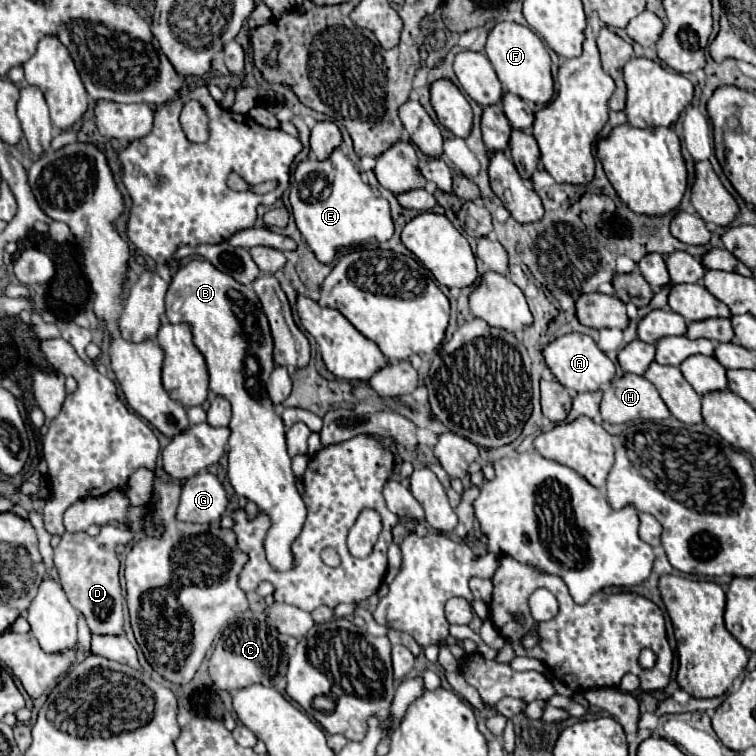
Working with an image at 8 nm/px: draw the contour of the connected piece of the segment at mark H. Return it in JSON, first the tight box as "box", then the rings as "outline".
{"box":[600,373,670,423],"outline":[[[632,373],[612,381],[612,385],[604,391],[600,413],[608,423],[670,417],[670,411],[656,387],[648,379]]]}

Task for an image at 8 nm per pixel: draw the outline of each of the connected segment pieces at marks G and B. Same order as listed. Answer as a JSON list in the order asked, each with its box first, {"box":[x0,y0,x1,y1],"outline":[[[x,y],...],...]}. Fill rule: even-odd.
[{"box":[178,471,228,523],"outline":[[[200,471],[182,485],[178,519],[190,523],[212,523],[222,517],[226,507],[228,497],[218,477],[210,471]]]},{"box":[166,259,306,571],"outline":[[[192,259],[186,265],[182,265],[174,275],[172,283],[166,293],[166,317],[170,323],[188,323],[194,345],[200,349],[200,353],[206,359],[208,373],[210,373],[210,389],[216,395],[226,397],[232,403],[232,425],[230,425],[230,451],[228,451],[228,479],[234,487],[238,497],[246,497],[248,501],[256,503],[260,513],[268,515],[270,527],[264,537],[264,551],[266,559],[272,565],[274,571],[290,571],[294,567],[292,557],[292,543],[300,535],[302,525],[306,521],[306,505],[296,489],[296,477],[290,469],[292,459],[286,451],[286,429],[282,423],[282,417],[274,411],[274,405],[266,393],[266,381],[268,375],[274,369],[272,361],[272,333],[268,327],[268,319],[262,311],[260,299],[256,297],[254,289],[250,285],[242,285],[234,281],[230,275],[224,275],[218,271],[212,263]]]}]

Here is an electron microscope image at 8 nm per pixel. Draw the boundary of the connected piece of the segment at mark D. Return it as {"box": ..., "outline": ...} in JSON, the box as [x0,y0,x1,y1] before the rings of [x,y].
{"box":[54,525,132,637],"outline":[[[104,525],[96,537],[90,537],[86,533],[76,533],[76,535],[74,533],[64,533],[60,545],[54,549],[54,565],[56,565],[56,571],[58,571],[58,583],[64,587],[64,593],[68,597],[68,601],[72,603],[72,607],[76,607],[84,615],[92,635],[118,635],[118,637],[126,635],[124,613],[122,613],[124,597],[122,597],[120,581],[118,581],[120,561],[118,561],[114,549],[116,549],[116,545],[128,543],[128,541],[132,541],[132,531],[116,527],[116,525]]]}

